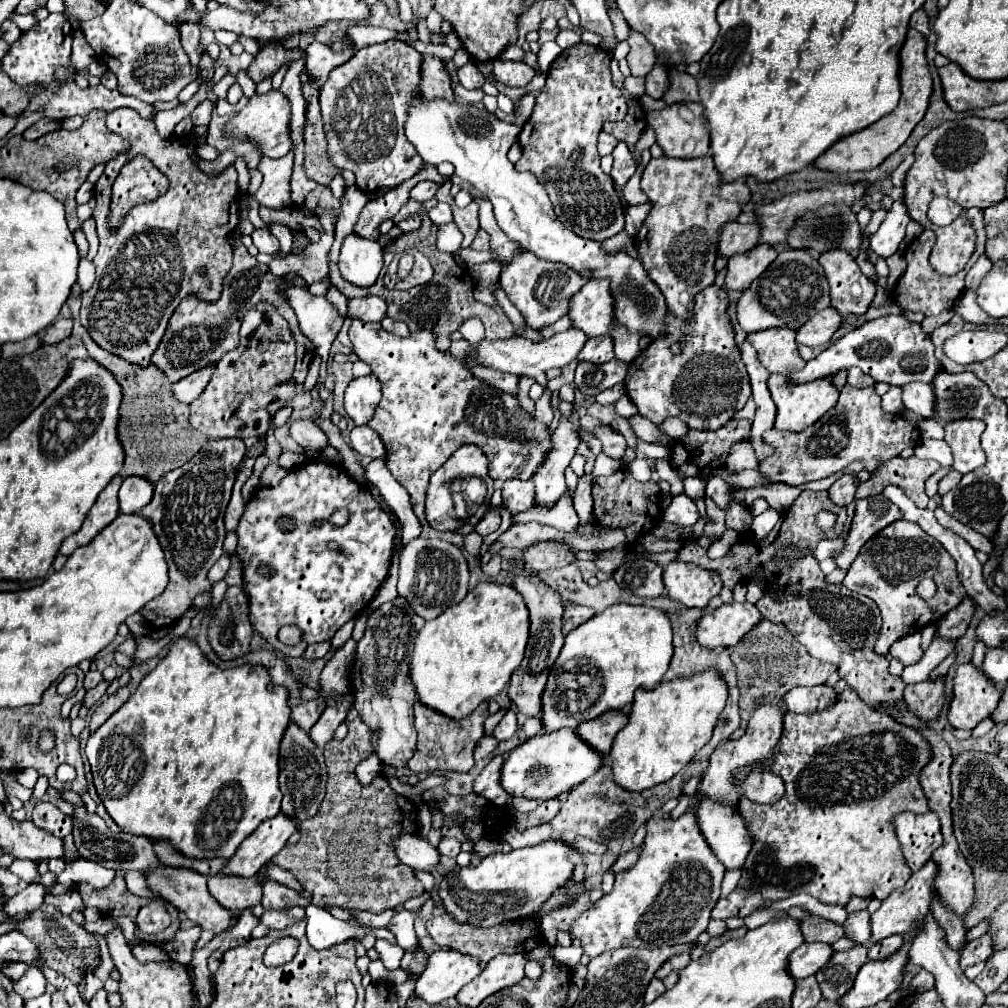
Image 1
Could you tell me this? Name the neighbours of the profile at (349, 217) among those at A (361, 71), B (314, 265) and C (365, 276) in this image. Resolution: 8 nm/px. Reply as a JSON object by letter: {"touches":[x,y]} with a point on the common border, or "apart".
{"A":{"touches":[360,190]},"B":{"touches":[332,242]},"C":{"touches":[341,247]}}

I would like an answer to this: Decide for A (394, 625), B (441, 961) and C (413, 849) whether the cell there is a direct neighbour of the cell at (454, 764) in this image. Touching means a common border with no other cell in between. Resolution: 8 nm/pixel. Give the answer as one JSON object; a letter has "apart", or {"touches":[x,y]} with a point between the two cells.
{"A":{"touches":[415,730]},"B":"apart","C":"apart"}

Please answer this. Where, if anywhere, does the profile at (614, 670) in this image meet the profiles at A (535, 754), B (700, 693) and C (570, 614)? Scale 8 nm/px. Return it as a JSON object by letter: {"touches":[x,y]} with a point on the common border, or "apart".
{"A":{"touches":[558,730]},"B":{"touches":[641,688]},"C":{"touches":[581,624]}}

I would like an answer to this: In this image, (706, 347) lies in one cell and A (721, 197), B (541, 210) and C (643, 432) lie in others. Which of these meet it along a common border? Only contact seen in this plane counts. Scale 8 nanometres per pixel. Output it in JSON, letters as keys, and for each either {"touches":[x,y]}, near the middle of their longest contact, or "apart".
{"A":{"touches":[692,306]},"B":{"touches":[664,327]},"C":{"touches":[648,419]}}

